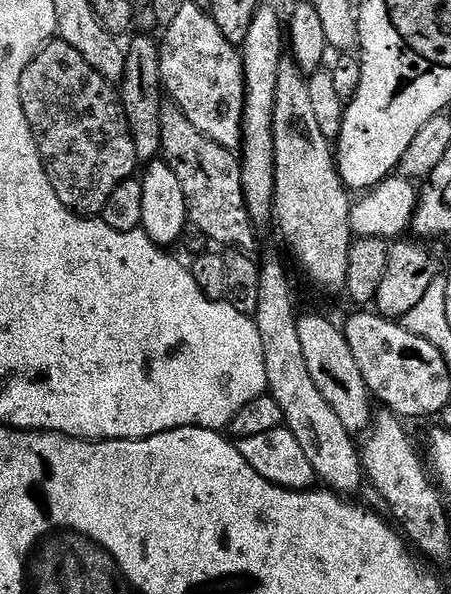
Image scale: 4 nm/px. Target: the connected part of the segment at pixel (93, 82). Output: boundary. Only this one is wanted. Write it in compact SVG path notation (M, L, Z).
M53 39L23 71L19 100L21 113L33 132L33 142L41 156L41 168L45 170L57 198L70 213L82 219L96 218L101 212L104 214L113 194L139 168L133 132L129 130L129 118L119 100L118 90L85 62L82 53L65 41Z

